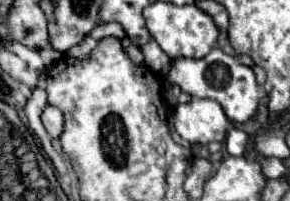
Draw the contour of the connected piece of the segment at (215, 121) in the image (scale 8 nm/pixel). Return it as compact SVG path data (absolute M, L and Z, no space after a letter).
M193 98L187 104L177 104L173 118L179 136L189 144L223 142L227 136L229 120L215 100Z

